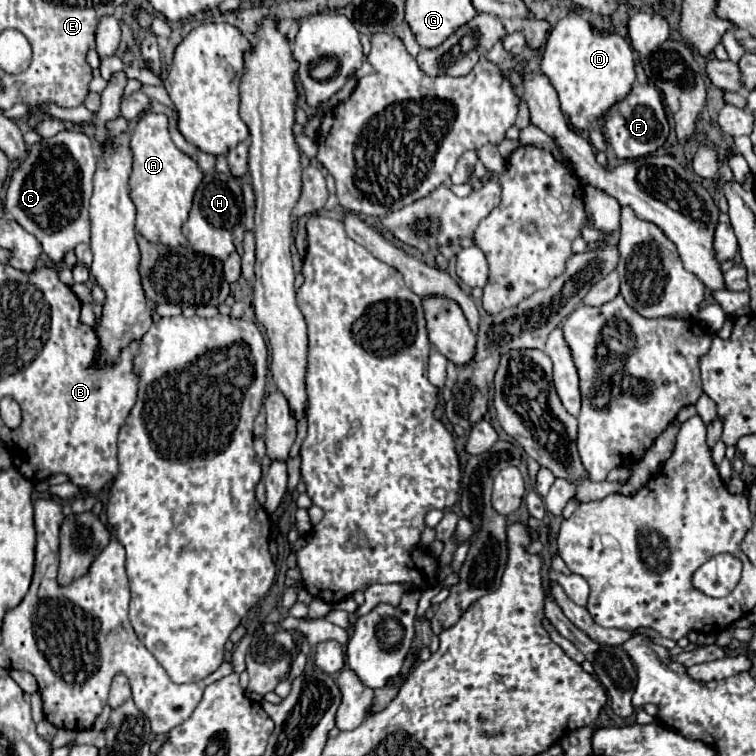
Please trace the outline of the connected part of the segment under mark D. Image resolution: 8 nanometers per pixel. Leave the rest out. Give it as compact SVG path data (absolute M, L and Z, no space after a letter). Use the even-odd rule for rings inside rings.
M571 11L553 27L547 39L539 75L547 75L547 79L551 79L551 85L559 95L563 115L575 131L583 133L589 131L589 127L599 127L599 123L603 123L603 115L607 115L607 111L619 103L619 99L629 95L635 83L633 65L633 49L623 37L599 37L591 31L589 21L581 13Z

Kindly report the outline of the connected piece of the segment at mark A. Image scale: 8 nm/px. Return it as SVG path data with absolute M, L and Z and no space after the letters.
M147 111L139 117L139 123L131 135L133 173L129 177L129 191L131 201L137 207L137 233L141 233L151 243L179 247L185 245L181 225L189 215L195 189L203 179L203 171L189 155L175 147L167 127L167 115L163 113Z

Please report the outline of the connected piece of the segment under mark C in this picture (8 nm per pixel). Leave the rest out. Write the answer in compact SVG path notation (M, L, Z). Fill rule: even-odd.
M71 129L29 145L25 159L9 179L5 209L23 229L37 237L53 263L63 261L63 255L75 249L77 243L89 243L89 199L95 167L97 157L91 139Z

